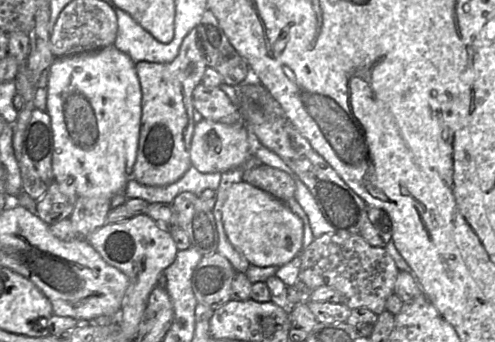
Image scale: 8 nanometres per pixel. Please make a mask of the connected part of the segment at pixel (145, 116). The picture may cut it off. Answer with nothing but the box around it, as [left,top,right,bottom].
[132,27,207,187]

